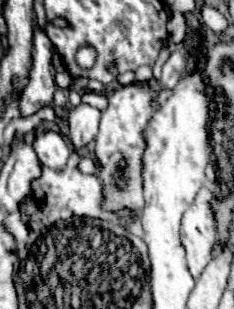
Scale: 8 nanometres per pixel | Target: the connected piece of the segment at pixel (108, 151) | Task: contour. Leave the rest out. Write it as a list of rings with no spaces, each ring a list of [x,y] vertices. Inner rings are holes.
[[[135,82],[129,86],[121,86],[111,92],[107,110],[101,112],[101,124],[99,134],[95,136],[95,158],[101,164],[99,168],[99,180],[105,188],[105,200],[101,208],[107,212],[121,212],[129,210],[129,216],[119,218],[119,224],[123,228],[133,228],[139,222],[139,216],[145,208],[143,200],[143,180],[141,180],[141,156],[145,148],[145,124],[153,118],[153,112],[157,110],[153,106],[153,100],[157,98],[157,92],[151,90],[147,82]]]

